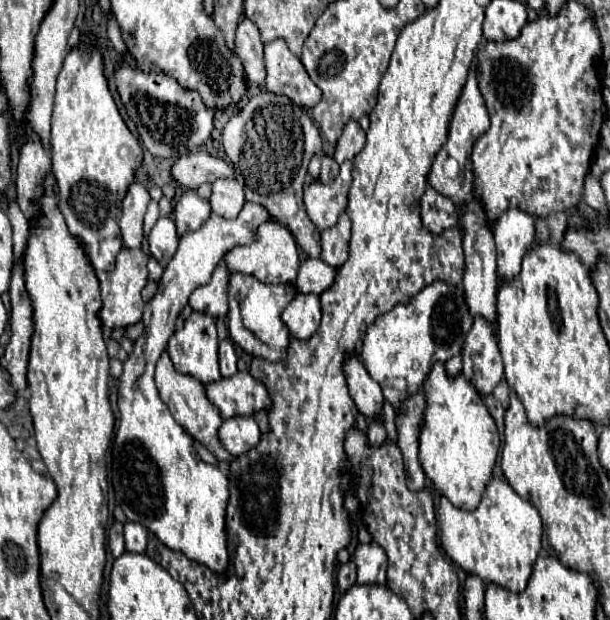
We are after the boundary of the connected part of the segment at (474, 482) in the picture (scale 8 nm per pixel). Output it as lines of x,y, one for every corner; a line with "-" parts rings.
444,363
434,365
424,383
424,393
428,405
424,411
424,427
420,431
420,465
436,491
448,497
454,507
476,509
488,481
492,479
492,469
500,449
494,419
472,383
462,375
448,377

